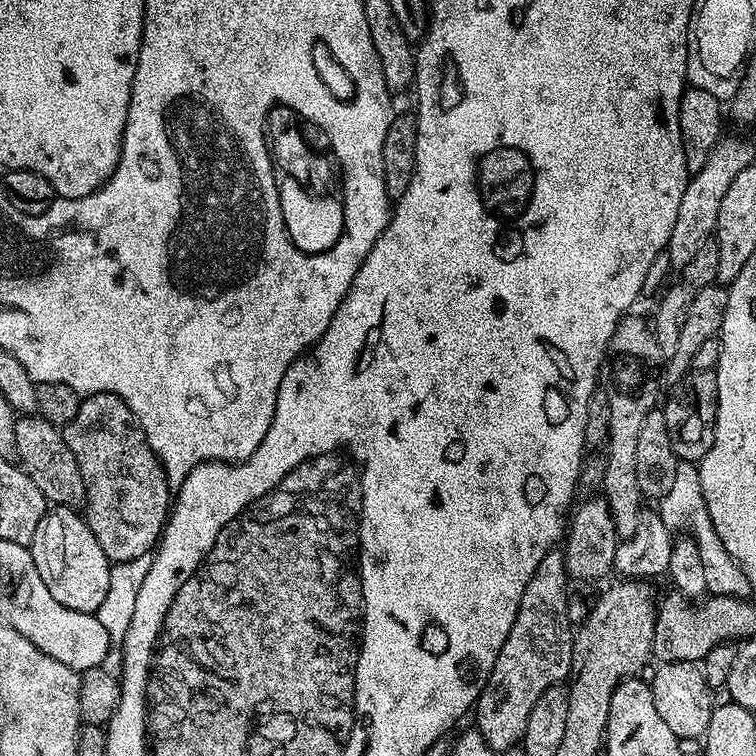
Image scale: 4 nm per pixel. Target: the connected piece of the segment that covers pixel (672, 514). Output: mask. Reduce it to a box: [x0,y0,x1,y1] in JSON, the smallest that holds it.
[658,462,754,600]

